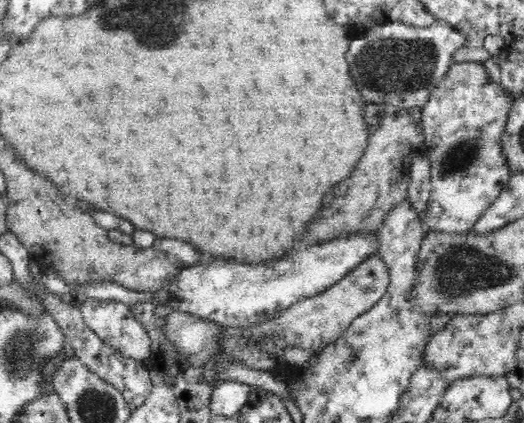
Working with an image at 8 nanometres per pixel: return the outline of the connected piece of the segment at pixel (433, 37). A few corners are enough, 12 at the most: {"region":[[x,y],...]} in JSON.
{"region":[[390,20],[352,38],[364,104],[423,108],[462,27]]}

